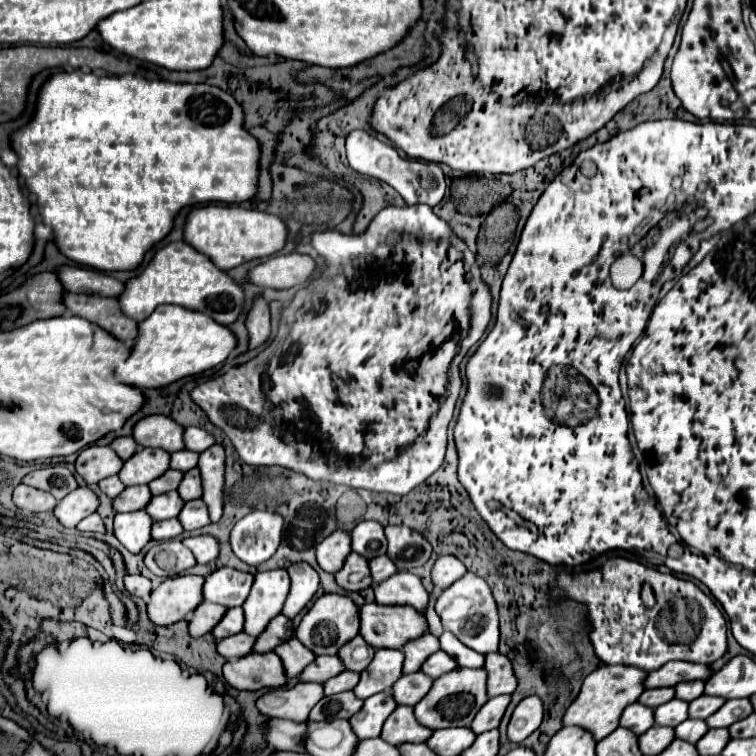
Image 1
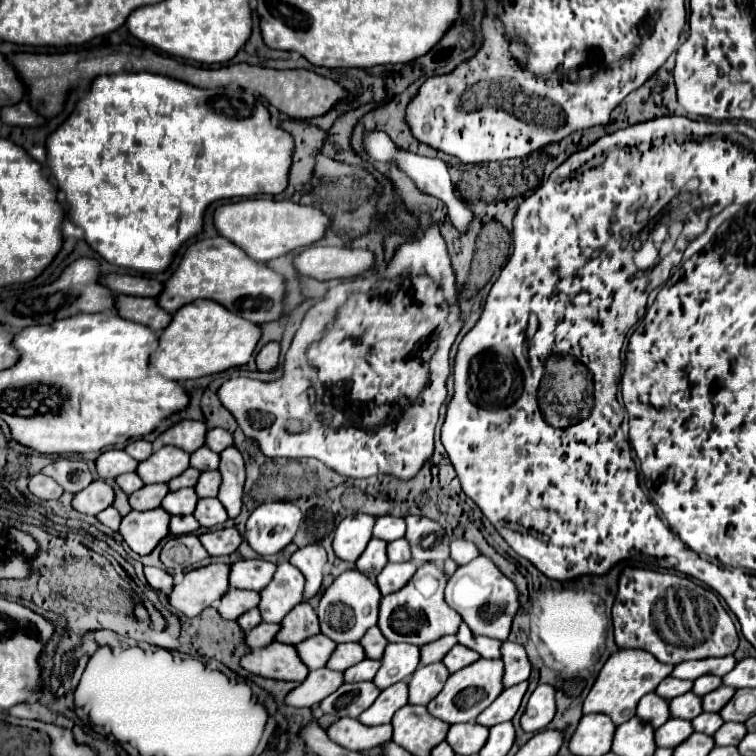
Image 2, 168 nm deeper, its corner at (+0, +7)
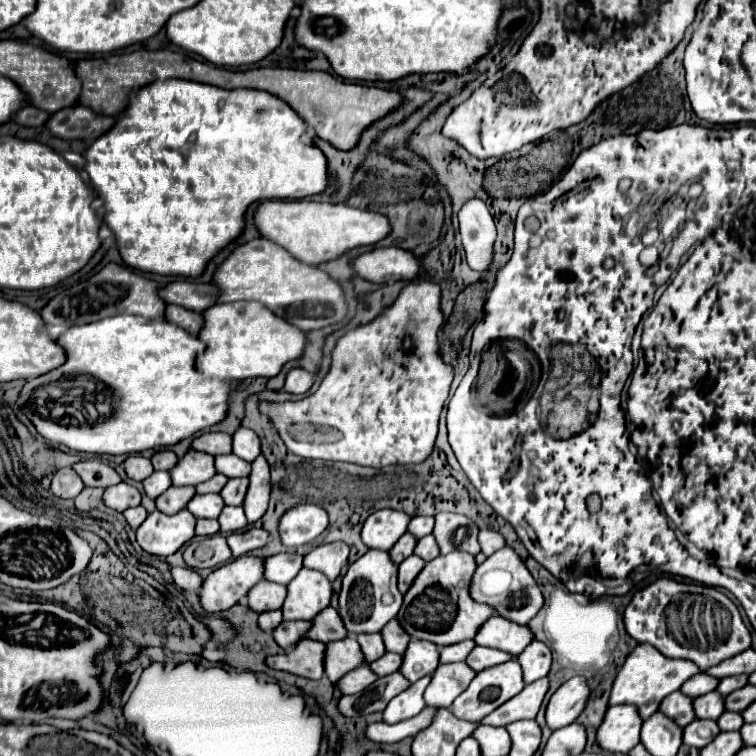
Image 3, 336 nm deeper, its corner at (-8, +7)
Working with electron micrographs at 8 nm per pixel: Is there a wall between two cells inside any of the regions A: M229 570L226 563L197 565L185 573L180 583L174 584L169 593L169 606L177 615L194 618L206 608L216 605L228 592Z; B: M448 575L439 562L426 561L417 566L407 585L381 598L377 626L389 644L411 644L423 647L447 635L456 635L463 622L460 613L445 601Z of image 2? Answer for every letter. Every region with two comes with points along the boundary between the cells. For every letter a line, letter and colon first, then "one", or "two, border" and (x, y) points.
A: one
B: one

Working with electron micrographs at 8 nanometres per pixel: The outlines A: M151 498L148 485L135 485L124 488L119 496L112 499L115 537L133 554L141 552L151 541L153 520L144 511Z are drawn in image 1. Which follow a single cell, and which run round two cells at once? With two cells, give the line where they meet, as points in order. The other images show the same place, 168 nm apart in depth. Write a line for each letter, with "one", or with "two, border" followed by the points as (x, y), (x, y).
A: two, border (143, 509), (129, 511), (115, 513)

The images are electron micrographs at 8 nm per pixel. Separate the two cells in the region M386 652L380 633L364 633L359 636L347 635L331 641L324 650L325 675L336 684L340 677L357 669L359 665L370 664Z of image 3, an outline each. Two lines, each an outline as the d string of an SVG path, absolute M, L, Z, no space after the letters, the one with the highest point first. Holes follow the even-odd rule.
M364 633L357 636L365 664L376 661L382 654L386 652L382 636L380 633Z
M347 635L343 639L331 641L326 644L324 650L324 669L325 675L336 684L340 677L349 673L352 669L357 669L359 665L364 665L357 636Z

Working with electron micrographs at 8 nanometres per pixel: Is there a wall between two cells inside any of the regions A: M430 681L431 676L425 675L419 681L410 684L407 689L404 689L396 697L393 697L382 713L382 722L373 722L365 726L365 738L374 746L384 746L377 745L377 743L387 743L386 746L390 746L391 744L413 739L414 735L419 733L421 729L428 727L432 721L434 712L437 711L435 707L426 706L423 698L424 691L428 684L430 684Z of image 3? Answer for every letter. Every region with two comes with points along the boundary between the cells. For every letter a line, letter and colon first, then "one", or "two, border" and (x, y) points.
A: two, border (426, 706), (404, 720), (392, 723), (382, 722)

